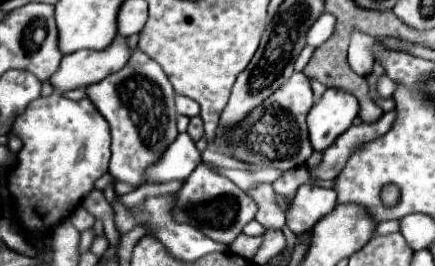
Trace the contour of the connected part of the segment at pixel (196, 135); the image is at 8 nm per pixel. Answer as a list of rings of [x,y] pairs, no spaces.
[[[195,116],[195,118],[191,118],[187,134],[189,134],[189,136],[195,140],[195,142],[203,138],[203,120],[201,120],[201,116]]]

